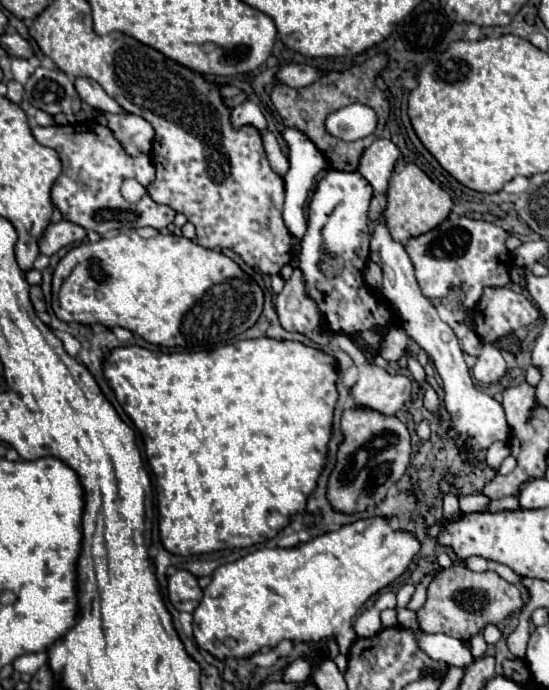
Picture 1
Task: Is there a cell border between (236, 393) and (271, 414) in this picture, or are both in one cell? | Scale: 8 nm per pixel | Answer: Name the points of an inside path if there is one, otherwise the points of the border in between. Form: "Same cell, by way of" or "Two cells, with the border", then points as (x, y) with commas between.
Same cell, by way of (266, 411)

